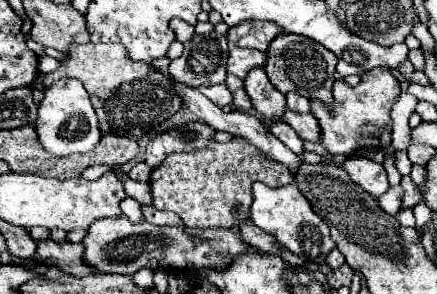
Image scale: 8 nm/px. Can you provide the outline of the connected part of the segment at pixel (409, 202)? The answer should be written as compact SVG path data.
M403 175L401 177L401 187L403 187L403 191L405 191L405 195L403 195L403 203L401 203L401 211L403 209L413 209L417 203L421 203L421 191L419 191L419 187L411 181L411 177L409 175Z

